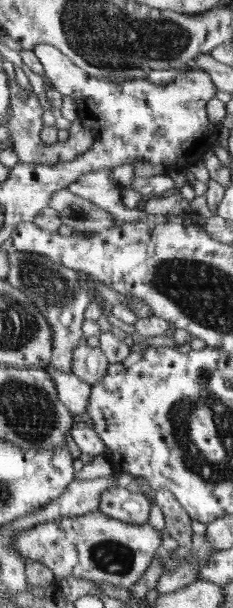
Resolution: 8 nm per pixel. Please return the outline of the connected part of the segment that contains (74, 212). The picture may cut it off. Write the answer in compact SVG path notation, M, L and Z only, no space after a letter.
M69 188L58 191L52 197L50 207L59 213L63 223L70 226L75 233L103 233L120 226L114 214L75 195Z

